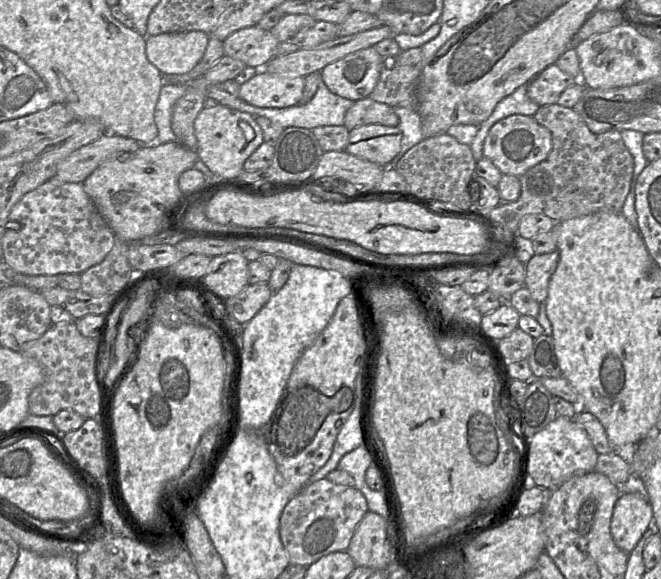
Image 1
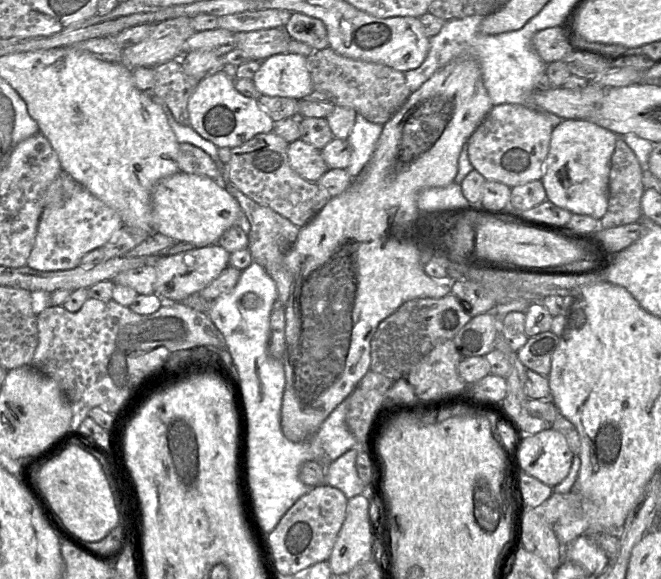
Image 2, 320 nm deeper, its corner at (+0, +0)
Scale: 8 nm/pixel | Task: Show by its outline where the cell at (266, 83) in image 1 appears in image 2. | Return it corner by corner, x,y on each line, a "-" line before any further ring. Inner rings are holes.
294,53
272,55
260,62
252,81
264,96
306,99
315,91
306,58

